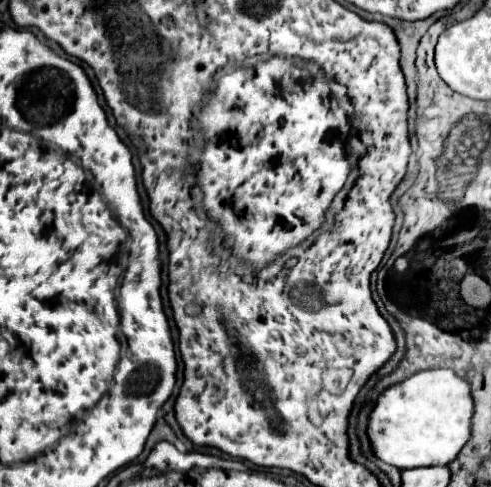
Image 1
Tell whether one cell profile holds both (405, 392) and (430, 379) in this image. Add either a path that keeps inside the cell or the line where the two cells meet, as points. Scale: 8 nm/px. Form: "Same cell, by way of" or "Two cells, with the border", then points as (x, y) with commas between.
Same cell, by way of (417, 384)

